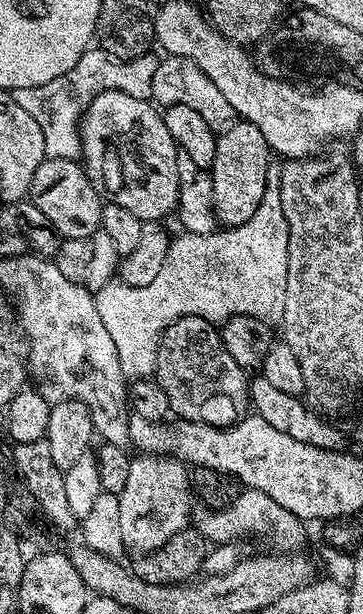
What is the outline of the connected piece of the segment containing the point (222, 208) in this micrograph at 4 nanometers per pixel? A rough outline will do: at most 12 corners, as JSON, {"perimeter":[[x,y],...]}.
{"perimeter":[[259,126],[218,135],[213,212],[226,229],[263,202],[271,153]]}

